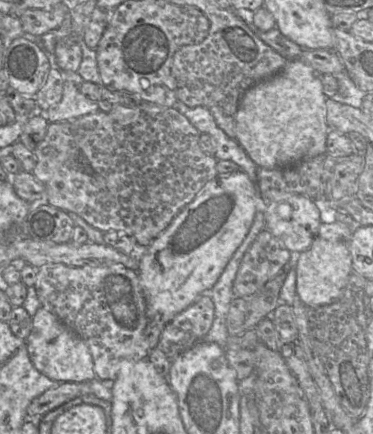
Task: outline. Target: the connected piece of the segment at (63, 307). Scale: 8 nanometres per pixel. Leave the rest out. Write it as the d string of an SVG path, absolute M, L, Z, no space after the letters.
M52 263L38 268L34 288L41 306L85 341L99 380L115 380L124 360L148 358L151 349L144 331L149 319L137 271L119 263L79 267Z

